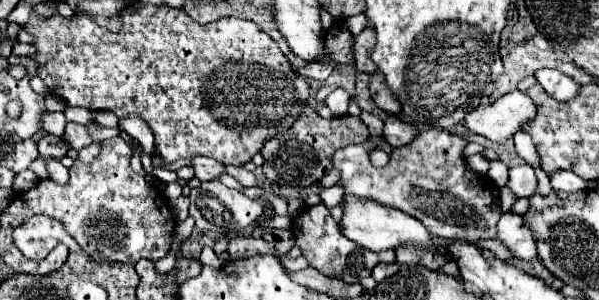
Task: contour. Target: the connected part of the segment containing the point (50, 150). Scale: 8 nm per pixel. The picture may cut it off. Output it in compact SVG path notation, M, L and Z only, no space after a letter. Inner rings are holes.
M43 135L37 145L41 157L57 157L57 159L61 159L71 147L63 137L55 137L55 135Z

